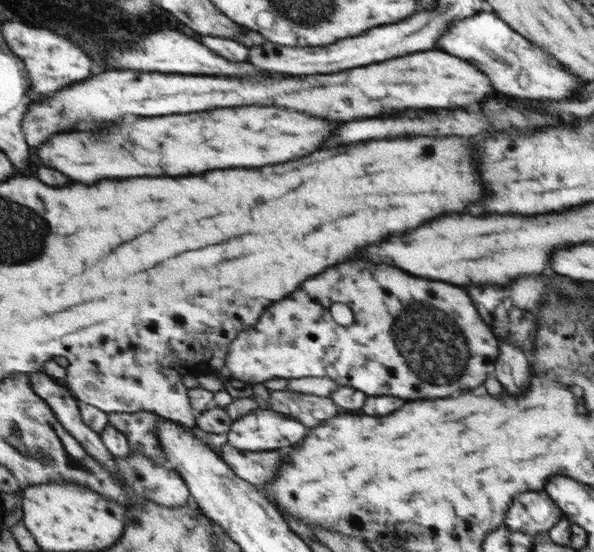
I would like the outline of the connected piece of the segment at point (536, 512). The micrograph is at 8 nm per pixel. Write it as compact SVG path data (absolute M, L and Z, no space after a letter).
M540 490L540 492L526 492L524 496L516 496L516 500L512 500L507 508L503 526L506 526L510 531L520 531L534 536L536 533L546 533L558 521L558 517L562 516L563 513L560 508L556 506L553 500L550 500L548 494L543 490Z

